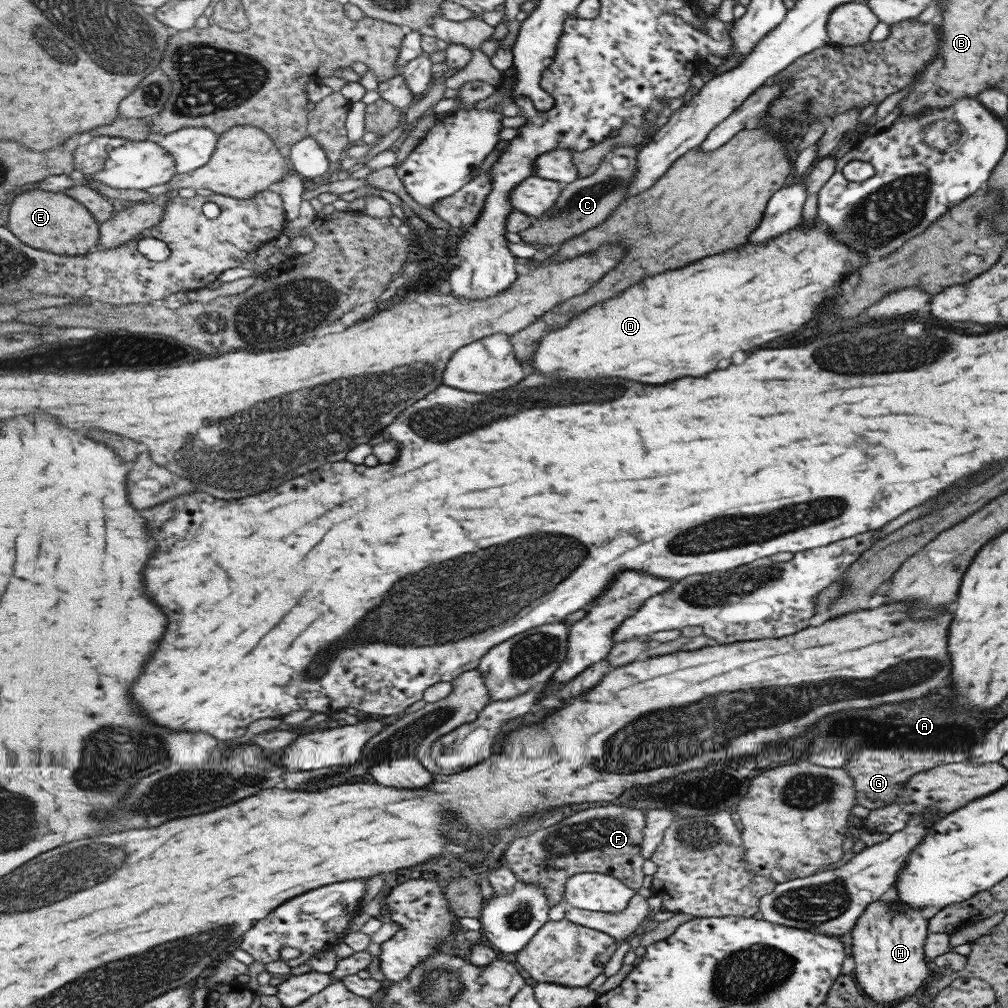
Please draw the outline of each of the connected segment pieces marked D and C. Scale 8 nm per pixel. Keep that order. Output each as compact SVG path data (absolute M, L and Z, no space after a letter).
M813 219L806 227L799 222L771 240L762 242L761 246L741 244L733 252L721 252L717 256L697 260L685 268L649 276L619 296L595 304L587 312L573 318L563 330L553 330L543 336L541 346L533 356L533 366L545 376L563 380L609 376L641 384L665 384L667 380L671 382L683 376L705 376L717 368L719 360L731 358L733 352L757 348L803 326L815 316L825 300L841 292L841 276L858 270L861 262L868 261L868 255L862 255L832 237L830 230L819 219Z
M618 146L612 150L611 154L608 152L599 172L564 185L562 195L554 208L543 216L534 217L531 228L518 233L521 239L529 244L561 246L566 240L603 224L607 220L608 214L626 198L628 186L636 172L637 151L636 147Z

